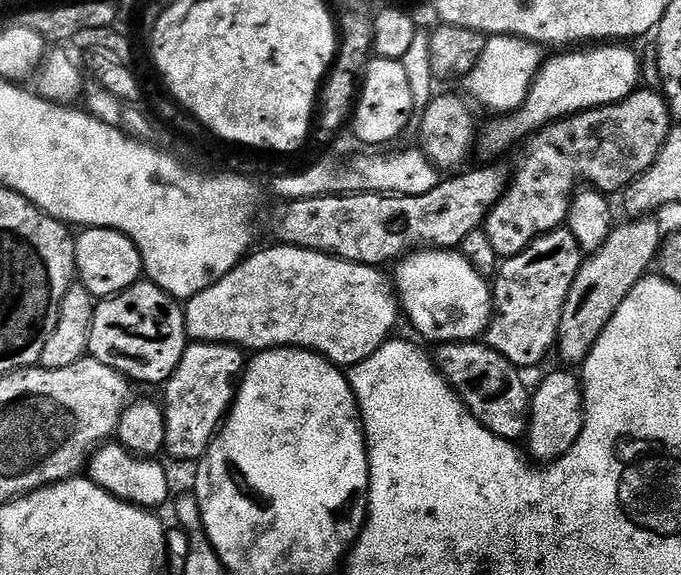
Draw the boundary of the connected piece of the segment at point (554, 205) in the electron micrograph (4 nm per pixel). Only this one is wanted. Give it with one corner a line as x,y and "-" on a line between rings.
561,155
556,159
542,158
539,161
540,168
528,168
528,172
515,173
516,181
512,180
507,185
504,195
493,205
491,212
487,215
486,231
490,242
494,245
497,257
507,258
518,255
526,250
537,236
559,229
567,221
570,197
574,192
572,183
576,180
575,174
572,173
573,157

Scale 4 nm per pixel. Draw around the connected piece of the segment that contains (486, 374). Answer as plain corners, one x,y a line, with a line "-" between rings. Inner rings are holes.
445,341
434,352
434,362
444,375
444,379
459,394
464,405
474,414
484,428
495,436
513,442
519,441
527,433
528,422
531,417
531,393
527,388
518,367
514,366
506,357
491,348
485,342
475,341

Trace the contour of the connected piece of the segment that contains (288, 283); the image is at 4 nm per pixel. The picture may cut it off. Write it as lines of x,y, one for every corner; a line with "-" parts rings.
291,246
279,247
264,248
261,252
253,251
243,257
240,263
231,268
217,284
212,284
187,301
184,317
186,318
189,341
201,344
235,344
241,350
252,348
253,353
270,348
306,348
309,352
316,352
319,356
326,357
337,366
351,366
370,358
370,354
374,354
374,350
383,346
395,333
392,331
396,328
396,319
401,319
402,309
389,273
387,276
384,270
379,267
371,264
355,264
349,260
342,260
339,256
329,256
327,252
312,252
309,248
293,248

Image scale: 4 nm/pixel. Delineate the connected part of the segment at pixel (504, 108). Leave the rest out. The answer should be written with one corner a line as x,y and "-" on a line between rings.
518,36
491,37
472,72
463,77
462,84
468,87
467,95
477,105
480,103
482,107
496,112
495,114
512,113
524,105
531,90
532,80
541,68
540,52
541,45
530,40
521,40

